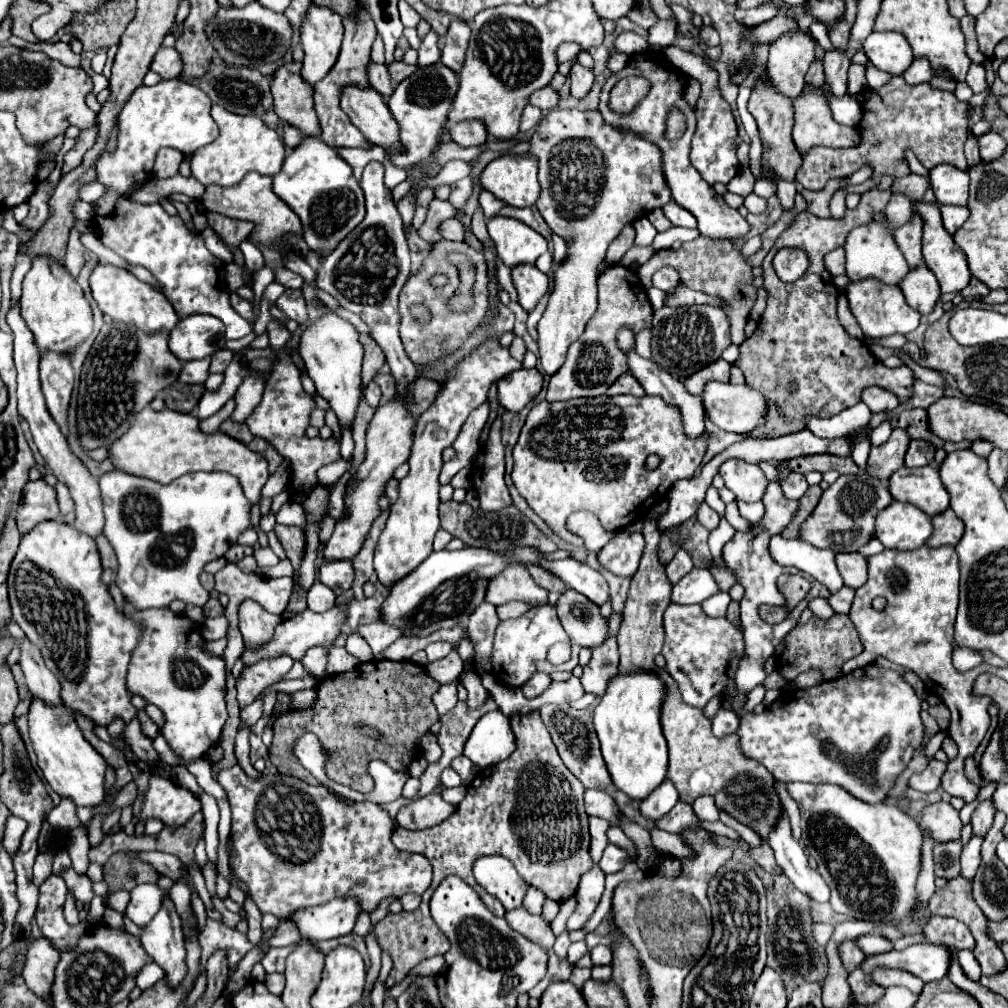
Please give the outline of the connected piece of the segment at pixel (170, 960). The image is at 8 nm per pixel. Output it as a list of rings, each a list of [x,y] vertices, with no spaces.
[[[170,896],[164,898],[160,912],[148,924],[148,928],[138,928],[123,914],[125,929],[140,937],[142,948],[146,954],[166,972],[166,978],[172,986],[180,984],[184,978],[184,932],[182,920],[176,914],[176,906],[172,904]]]

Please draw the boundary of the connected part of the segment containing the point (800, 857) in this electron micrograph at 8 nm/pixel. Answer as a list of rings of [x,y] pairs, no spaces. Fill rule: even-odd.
[[[780,816],[780,824],[776,824],[774,832],[768,836],[768,844],[774,850],[778,866],[784,870],[784,874],[792,880],[792,884],[810,896],[816,902],[828,902],[830,900],[830,888],[824,882],[824,878],[808,866],[806,854],[802,846],[792,838],[788,816]]]

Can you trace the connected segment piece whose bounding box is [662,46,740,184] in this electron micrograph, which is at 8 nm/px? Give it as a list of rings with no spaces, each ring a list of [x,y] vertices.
[[[676,46],[662,48],[662,54],[670,62],[670,66],[690,74],[692,78],[696,78],[702,84],[702,94],[700,94],[700,100],[696,104],[696,120],[698,120],[698,124],[696,124],[696,132],[694,132],[694,138],[692,138],[692,152],[690,152],[692,166],[700,172],[700,176],[708,184],[714,184],[714,182],[728,184],[738,174],[738,168],[740,168],[740,162],[736,158],[738,130],[736,130],[736,122],[734,122],[730,104],[720,96],[718,72],[704,58],[694,56],[690,52],[684,52],[684,50],[676,48]]]

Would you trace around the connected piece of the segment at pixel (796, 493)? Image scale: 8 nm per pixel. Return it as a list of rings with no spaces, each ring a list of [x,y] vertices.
[[[788,474],[784,480],[780,480],[780,488],[782,488],[786,498],[798,500],[806,492],[808,482],[806,482],[806,478],[802,474]]]

